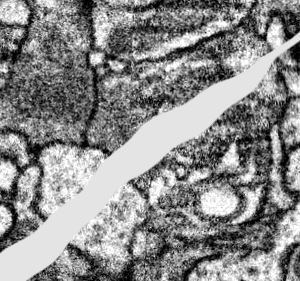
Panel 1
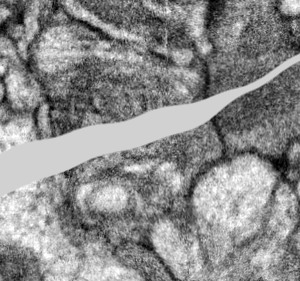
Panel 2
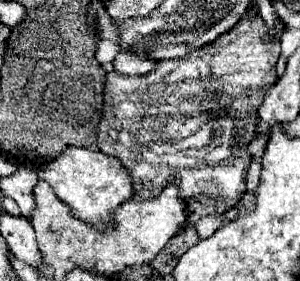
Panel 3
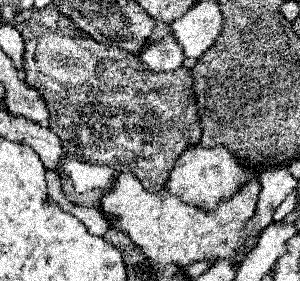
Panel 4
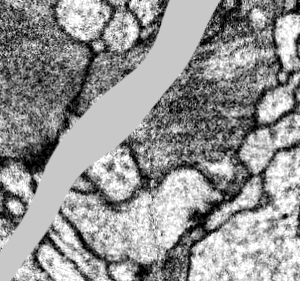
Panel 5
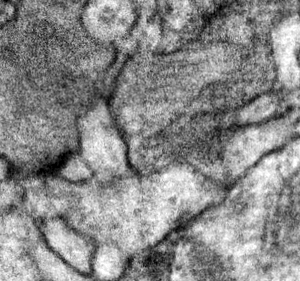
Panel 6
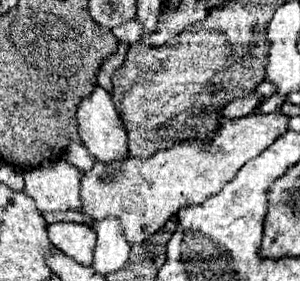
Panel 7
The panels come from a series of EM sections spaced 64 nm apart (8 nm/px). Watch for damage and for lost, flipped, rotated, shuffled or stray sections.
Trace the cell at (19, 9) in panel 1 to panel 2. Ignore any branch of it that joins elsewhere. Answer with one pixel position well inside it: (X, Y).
(295, 4)

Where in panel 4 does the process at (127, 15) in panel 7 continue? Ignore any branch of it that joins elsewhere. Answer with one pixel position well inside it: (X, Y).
(199, 27)

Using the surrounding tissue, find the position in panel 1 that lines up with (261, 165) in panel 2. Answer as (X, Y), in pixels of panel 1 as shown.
(52, 150)

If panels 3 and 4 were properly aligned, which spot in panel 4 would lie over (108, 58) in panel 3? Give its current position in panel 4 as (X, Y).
(191, 58)

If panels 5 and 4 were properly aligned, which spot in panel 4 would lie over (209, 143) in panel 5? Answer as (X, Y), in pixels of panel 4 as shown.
(97, 145)

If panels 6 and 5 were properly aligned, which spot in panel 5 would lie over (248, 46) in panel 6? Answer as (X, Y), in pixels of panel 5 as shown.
(247, 43)

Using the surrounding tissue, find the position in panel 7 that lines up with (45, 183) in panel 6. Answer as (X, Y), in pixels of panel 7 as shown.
(45, 175)

